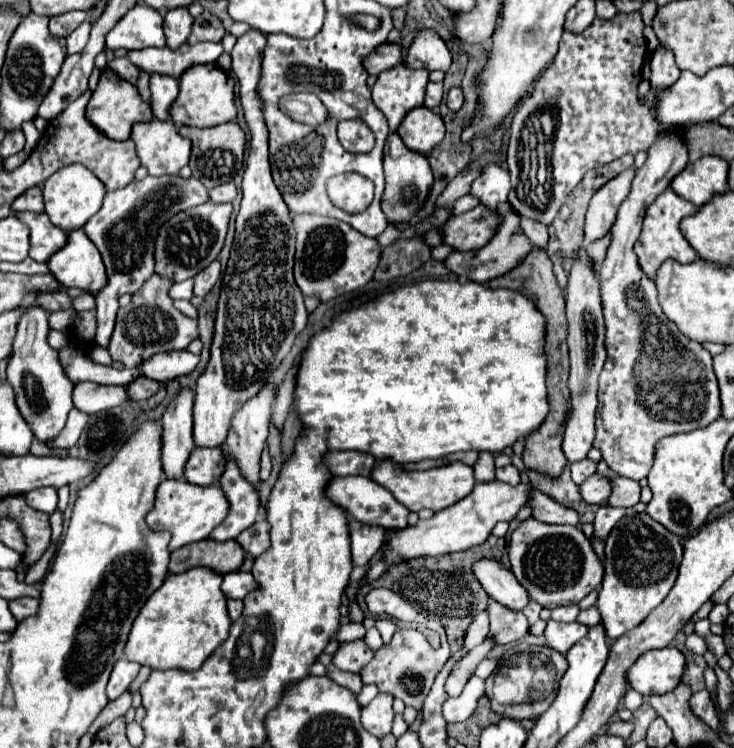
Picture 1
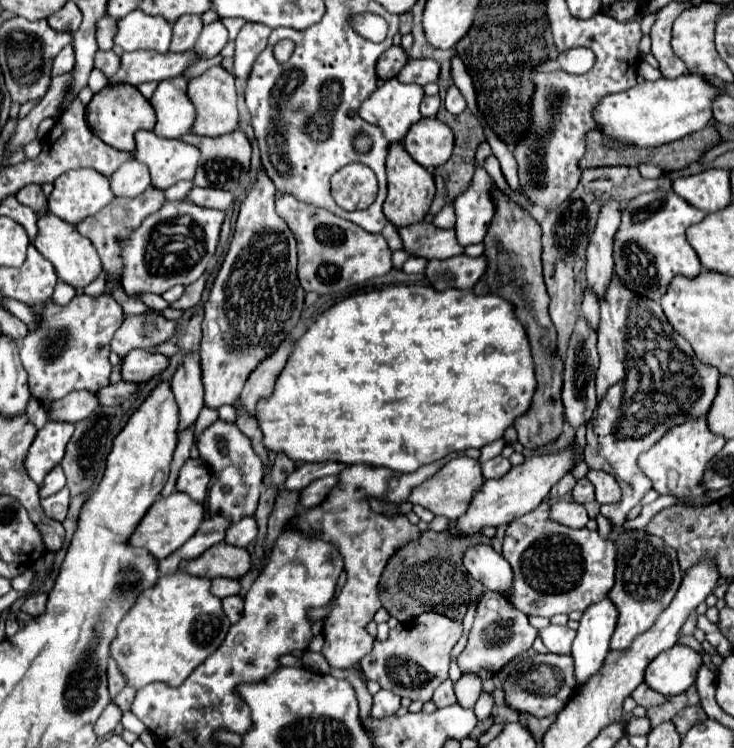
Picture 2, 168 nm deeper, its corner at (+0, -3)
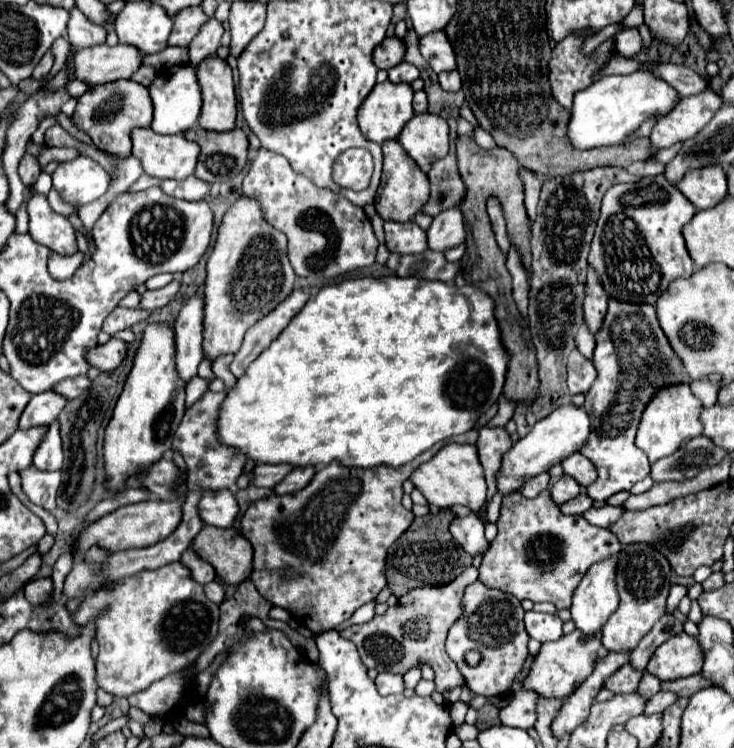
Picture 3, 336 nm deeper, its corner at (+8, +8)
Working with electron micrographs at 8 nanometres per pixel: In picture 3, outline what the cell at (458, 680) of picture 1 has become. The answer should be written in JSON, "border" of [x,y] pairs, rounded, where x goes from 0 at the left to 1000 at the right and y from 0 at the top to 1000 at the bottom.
{"border":[[[623,936],[623,939],[617,939],[614,944],[614,960],[617,960],[617,971],[625,971],[625,968],[631,968],[631,963],[634,963],[634,955],[636,955],[636,941],[634,939],[628,939],[628,936]]]}

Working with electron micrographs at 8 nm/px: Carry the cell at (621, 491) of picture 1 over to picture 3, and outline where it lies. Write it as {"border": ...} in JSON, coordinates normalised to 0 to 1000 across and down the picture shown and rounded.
{"border":[[[781,607],[772,615],[764,618],[767,628],[781,636],[792,650],[802,650],[808,647],[808,642],[813,642],[813,628],[808,626],[808,618],[802,618],[794,607]]]}

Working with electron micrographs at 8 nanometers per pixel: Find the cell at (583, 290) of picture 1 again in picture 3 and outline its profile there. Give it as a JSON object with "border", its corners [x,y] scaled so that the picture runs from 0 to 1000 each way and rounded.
{"border":[[[781,465],[781,471],[775,473],[772,481],[772,516],[778,527],[789,527],[789,524],[800,524],[808,513],[808,487],[802,479],[792,476],[792,471],[786,465]]]}

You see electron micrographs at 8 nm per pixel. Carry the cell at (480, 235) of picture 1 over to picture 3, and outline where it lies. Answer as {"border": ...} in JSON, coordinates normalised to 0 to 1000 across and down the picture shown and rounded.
{"border":[[[563,294],[525,297],[525,326],[533,337],[544,340],[571,340],[582,334],[579,307]]]}

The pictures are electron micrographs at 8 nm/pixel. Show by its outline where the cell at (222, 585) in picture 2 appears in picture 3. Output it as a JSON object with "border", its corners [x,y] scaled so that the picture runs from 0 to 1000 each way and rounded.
{"border":[[[260,733],[249,738],[247,751],[260,762],[263,775],[268,775],[271,781],[282,781],[282,778],[287,778],[287,775],[293,775],[293,773],[296,773],[293,759],[290,759],[290,757],[285,757],[279,749],[268,746],[268,741],[266,741]]]}

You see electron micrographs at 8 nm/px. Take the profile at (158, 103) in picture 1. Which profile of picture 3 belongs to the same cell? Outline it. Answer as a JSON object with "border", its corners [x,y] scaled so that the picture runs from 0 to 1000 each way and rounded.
{"border":[[[257,86],[233,88],[214,99],[214,104],[203,115],[203,126],[208,134],[208,166],[206,171],[214,179],[247,179],[268,166],[271,147],[274,147],[274,120],[268,112],[266,94]]]}

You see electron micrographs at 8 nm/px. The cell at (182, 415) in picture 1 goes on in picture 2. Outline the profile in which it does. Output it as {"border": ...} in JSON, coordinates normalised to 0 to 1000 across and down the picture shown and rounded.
{"border":[[[252,472],[249,485],[241,491],[233,520],[244,541],[244,576],[263,568],[277,547],[277,512],[274,512],[274,483],[268,472]]]}

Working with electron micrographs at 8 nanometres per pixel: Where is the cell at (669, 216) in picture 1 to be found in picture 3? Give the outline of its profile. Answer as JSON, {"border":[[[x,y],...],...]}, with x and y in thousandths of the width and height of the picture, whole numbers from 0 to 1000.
{"border":[[[903,233],[830,251],[802,337],[802,353],[813,361],[824,390],[849,404],[892,406],[914,374],[941,369],[947,353],[933,332],[928,305],[944,286],[944,273]]]}

